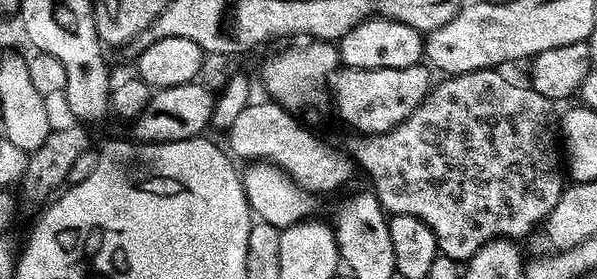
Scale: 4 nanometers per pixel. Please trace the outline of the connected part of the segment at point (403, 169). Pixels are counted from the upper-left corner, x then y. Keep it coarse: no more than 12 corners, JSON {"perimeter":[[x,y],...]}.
{"perimeter":[[445,77],[358,144],[389,215],[459,262],[562,197],[555,103]]}

